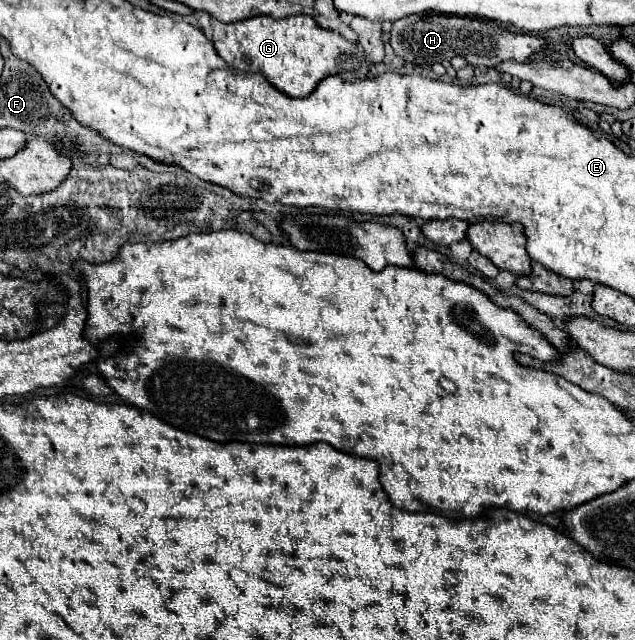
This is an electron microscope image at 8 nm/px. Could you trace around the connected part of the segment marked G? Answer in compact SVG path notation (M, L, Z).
M253 16L233 24L223 24L213 18L211 24L213 46L231 68L241 72L261 72L277 90L287 96L305 98L327 76L343 74L345 82L355 82L367 78L369 74L369 64L357 44L345 40L337 32L323 30L313 18L307 16L289 16L283 20L275 20L271 16Z

